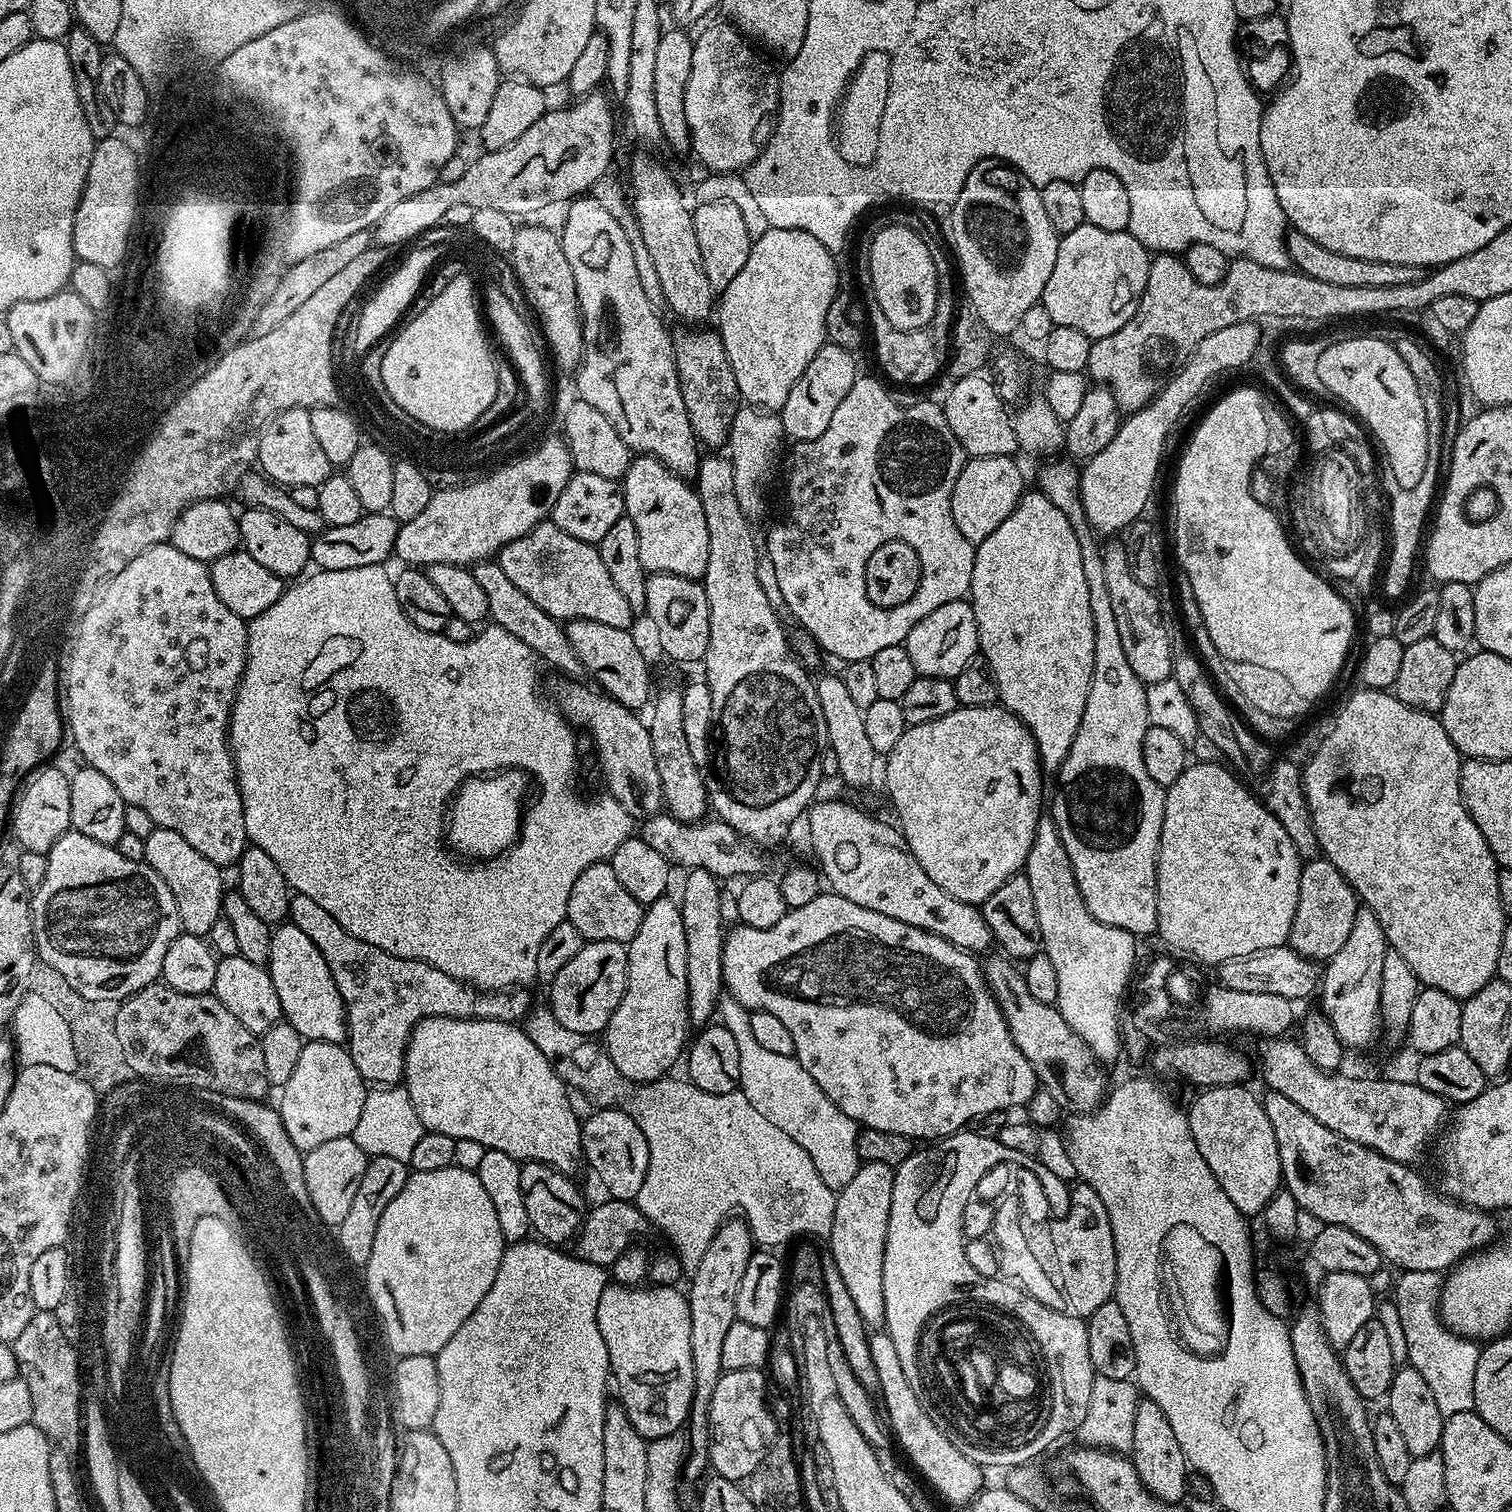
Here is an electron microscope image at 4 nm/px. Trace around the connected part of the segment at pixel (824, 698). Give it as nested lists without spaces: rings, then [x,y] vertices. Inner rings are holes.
[[[843,675],[824,676],[815,681],[818,694],[818,706],[822,706],[822,718],[826,718],[826,734],[830,750],[834,750],[838,761],[838,777],[845,780],[852,788],[864,788],[872,780],[872,775],[878,772],[878,753],[866,735],[864,709],[855,705],[846,691]]]

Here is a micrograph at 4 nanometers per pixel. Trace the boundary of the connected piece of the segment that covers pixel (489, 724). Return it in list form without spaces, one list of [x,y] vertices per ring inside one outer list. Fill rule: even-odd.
[[[375,564],[358,566],[354,570],[313,571],[313,576],[305,575],[296,582],[301,584],[293,588],[292,585],[285,587],[284,593],[278,602],[274,602],[274,606],[270,606],[270,610],[262,610],[262,614],[247,621],[248,657],[228,723],[228,747],[232,750],[236,781],[242,794],[248,844],[270,854],[278,870],[282,870],[282,878],[286,878],[289,889],[297,896],[318,902],[318,906],[322,906],[322,910],[326,910],[326,914],[330,914],[338,926],[354,934],[354,938],[362,938],[362,942],[370,942],[370,946],[378,946],[378,950],[386,950],[386,954],[426,962],[462,983],[471,984],[473,988],[485,992],[503,992],[517,986],[528,986],[528,983],[536,980],[538,950],[542,950],[544,936],[550,934],[550,930],[558,926],[560,921],[568,918],[570,890],[574,890],[578,874],[592,864],[607,861],[614,850],[622,846],[622,842],[633,839],[634,818],[610,795],[596,796],[589,804],[576,797],[572,779],[578,773],[577,733],[555,707],[547,708],[540,701],[535,672],[538,657],[530,646],[514,638],[510,630],[495,626],[488,626],[484,633],[481,631],[468,642],[452,642],[443,632],[418,630],[418,626],[406,618],[402,606],[398,606],[396,581],[393,573],[388,573],[386,569],[384,564]],[[496,764],[524,764],[524,768],[532,768],[532,772],[536,772],[536,776],[540,776],[540,781],[544,783],[545,802],[537,806],[534,818],[528,819],[528,828],[524,828],[524,846],[516,848],[505,864],[494,869],[496,889],[491,892],[484,888],[476,892],[482,880],[481,872],[477,868],[456,868],[456,864],[451,864],[449,860],[440,864],[440,868],[444,868],[444,884],[440,884],[440,888],[432,888],[432,892],[400,892],[396,884],[388,884],[388,879],[378,874],[378,869],[383,864],[392,864],[392,852],[396,852],[396,848],[392,848],[392,844],[388,844],[388,836],[380,832],[380,828],[384,828],[384,824],[392,824],[392,820],[380,820],[380,816],[436,816],[436,820],[432,820],[432,832],[440,832],[440,800],[444,800],[444,796],[456,788],[456,780],[468,772],[480,772],[480,768],[496,768]],[[364,816],[376,816],[376,820],[368,820],[368,836],[364,836]]]

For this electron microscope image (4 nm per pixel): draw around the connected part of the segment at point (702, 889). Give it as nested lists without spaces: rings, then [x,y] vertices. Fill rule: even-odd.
[[[704,868],[691,869],[685,876],[688,877],[684,880],[684,893],[678,896],[678,903],[682,914],[682,930],[686,930],[688,1019],[693,1025],[704,1026],[717,1015],[725,991],[722,954],[726,927],[724,912],[720,909],[721,881]]]

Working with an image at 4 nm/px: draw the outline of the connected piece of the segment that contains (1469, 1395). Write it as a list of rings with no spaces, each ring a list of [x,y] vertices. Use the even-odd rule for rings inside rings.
[[[1430,1270],[1401,1271],[1396,1280],[1396,1320],[1404,1339],[1407,1363],[1422,1374],[1430,1395],[1438,1402],[1444,1417],[1471,1412],[1474,1409],[1474,1370],[1478,1370],[1481,1345],[1459,1336],[1440,1318],[1441,1273]]]

